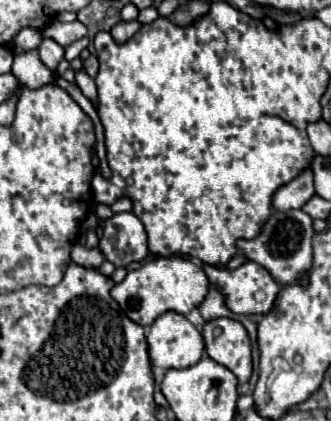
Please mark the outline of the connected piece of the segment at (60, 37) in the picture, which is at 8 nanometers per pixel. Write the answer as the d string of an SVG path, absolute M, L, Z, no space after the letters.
M51 20L43 30L41 30L43 38L51 38L55 40L59 46L67 48L73 42L81 40L87 34L85 24L81 24L79 20L75 22L61 22L61 20Z

